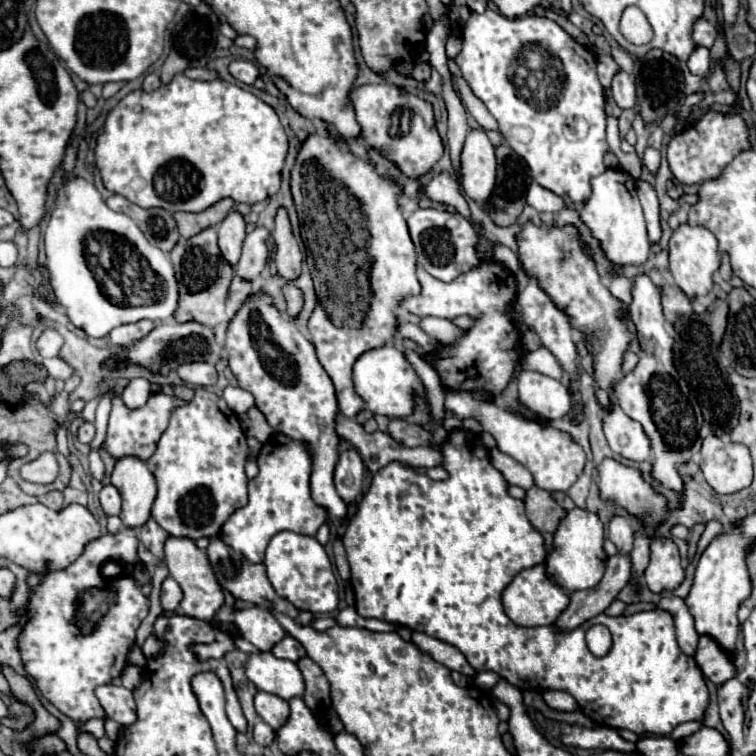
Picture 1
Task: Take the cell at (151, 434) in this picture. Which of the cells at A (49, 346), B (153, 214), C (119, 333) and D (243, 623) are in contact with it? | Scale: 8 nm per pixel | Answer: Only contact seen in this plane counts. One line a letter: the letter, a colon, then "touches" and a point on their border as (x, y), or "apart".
A: apart
B: apart
C: apart
D: apart

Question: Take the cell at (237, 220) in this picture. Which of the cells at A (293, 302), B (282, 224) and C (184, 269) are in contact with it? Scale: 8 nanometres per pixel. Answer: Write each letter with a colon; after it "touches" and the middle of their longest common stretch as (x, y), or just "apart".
A: apart
B: apart
C: touches (220, 249)

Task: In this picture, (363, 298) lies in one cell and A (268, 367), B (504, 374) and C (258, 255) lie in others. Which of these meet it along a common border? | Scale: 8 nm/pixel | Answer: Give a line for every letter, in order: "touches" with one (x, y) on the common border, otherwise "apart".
A: touches (326, 374)
B: touches (419, 285)
C: apart

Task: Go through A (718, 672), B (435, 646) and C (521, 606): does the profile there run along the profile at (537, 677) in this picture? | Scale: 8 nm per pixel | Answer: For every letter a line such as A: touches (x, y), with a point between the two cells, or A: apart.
A: touches (699, 667)
B: touches (449, 644)
C: touches (503, 606)

